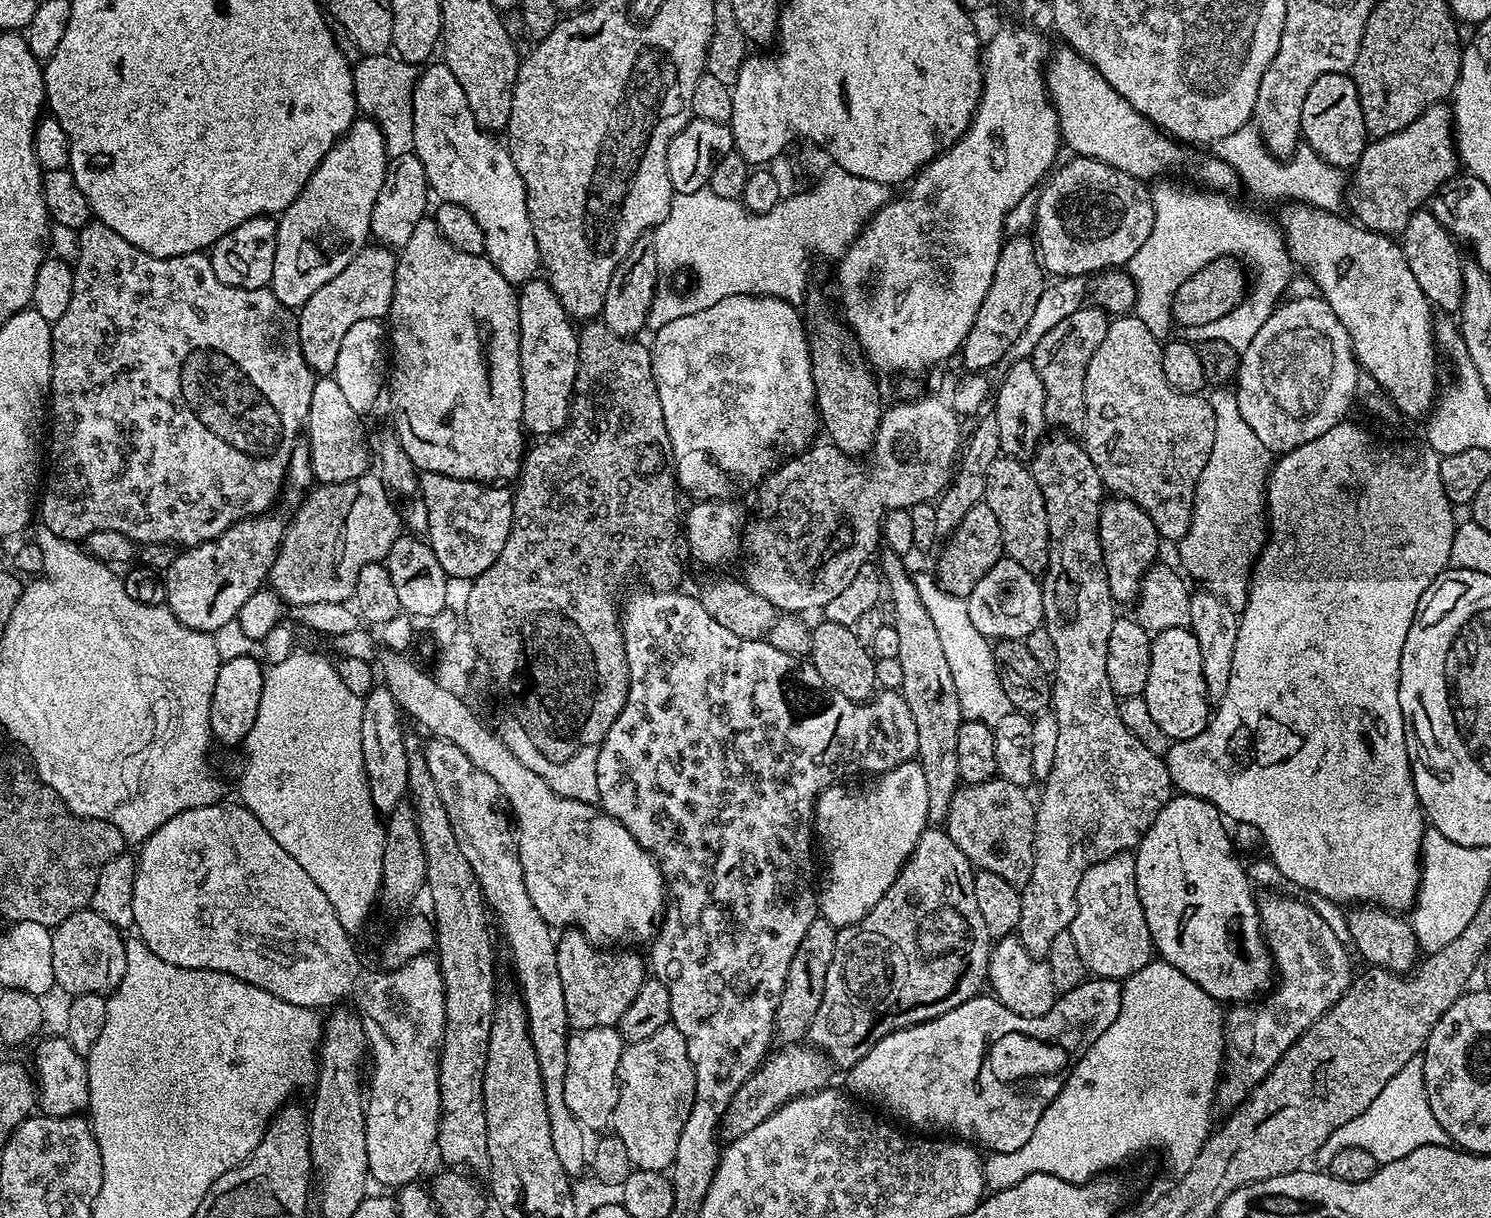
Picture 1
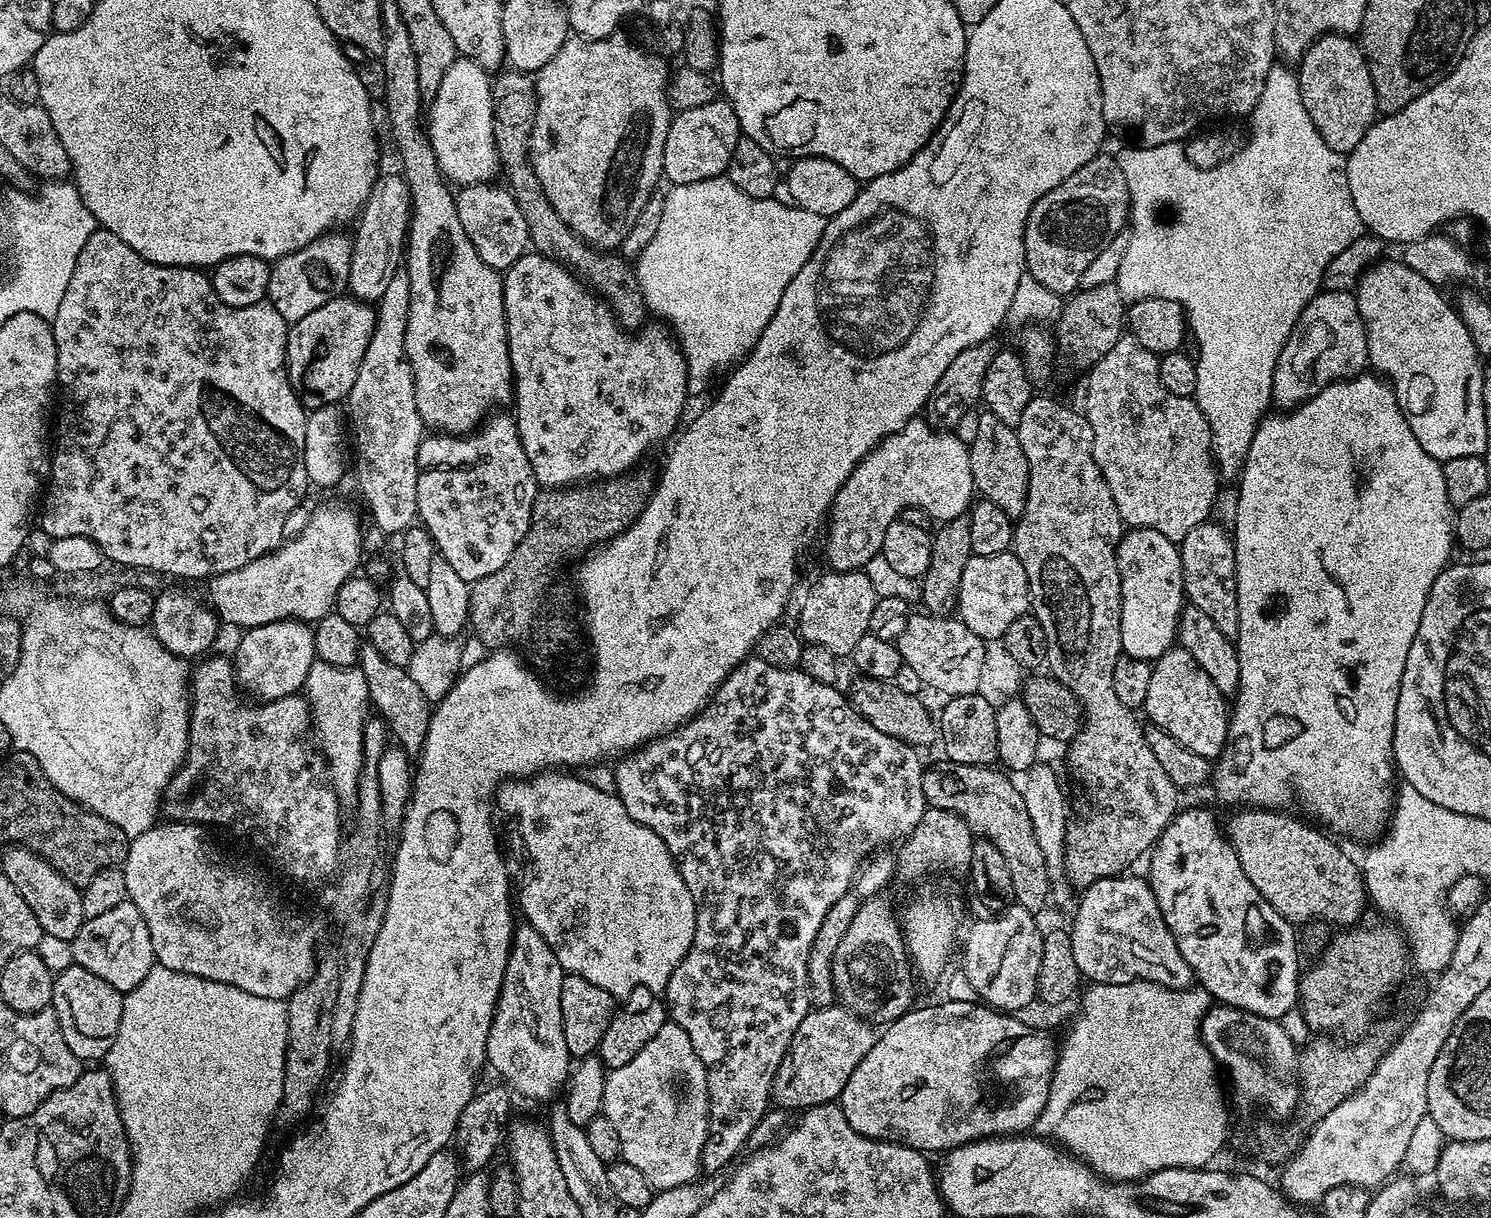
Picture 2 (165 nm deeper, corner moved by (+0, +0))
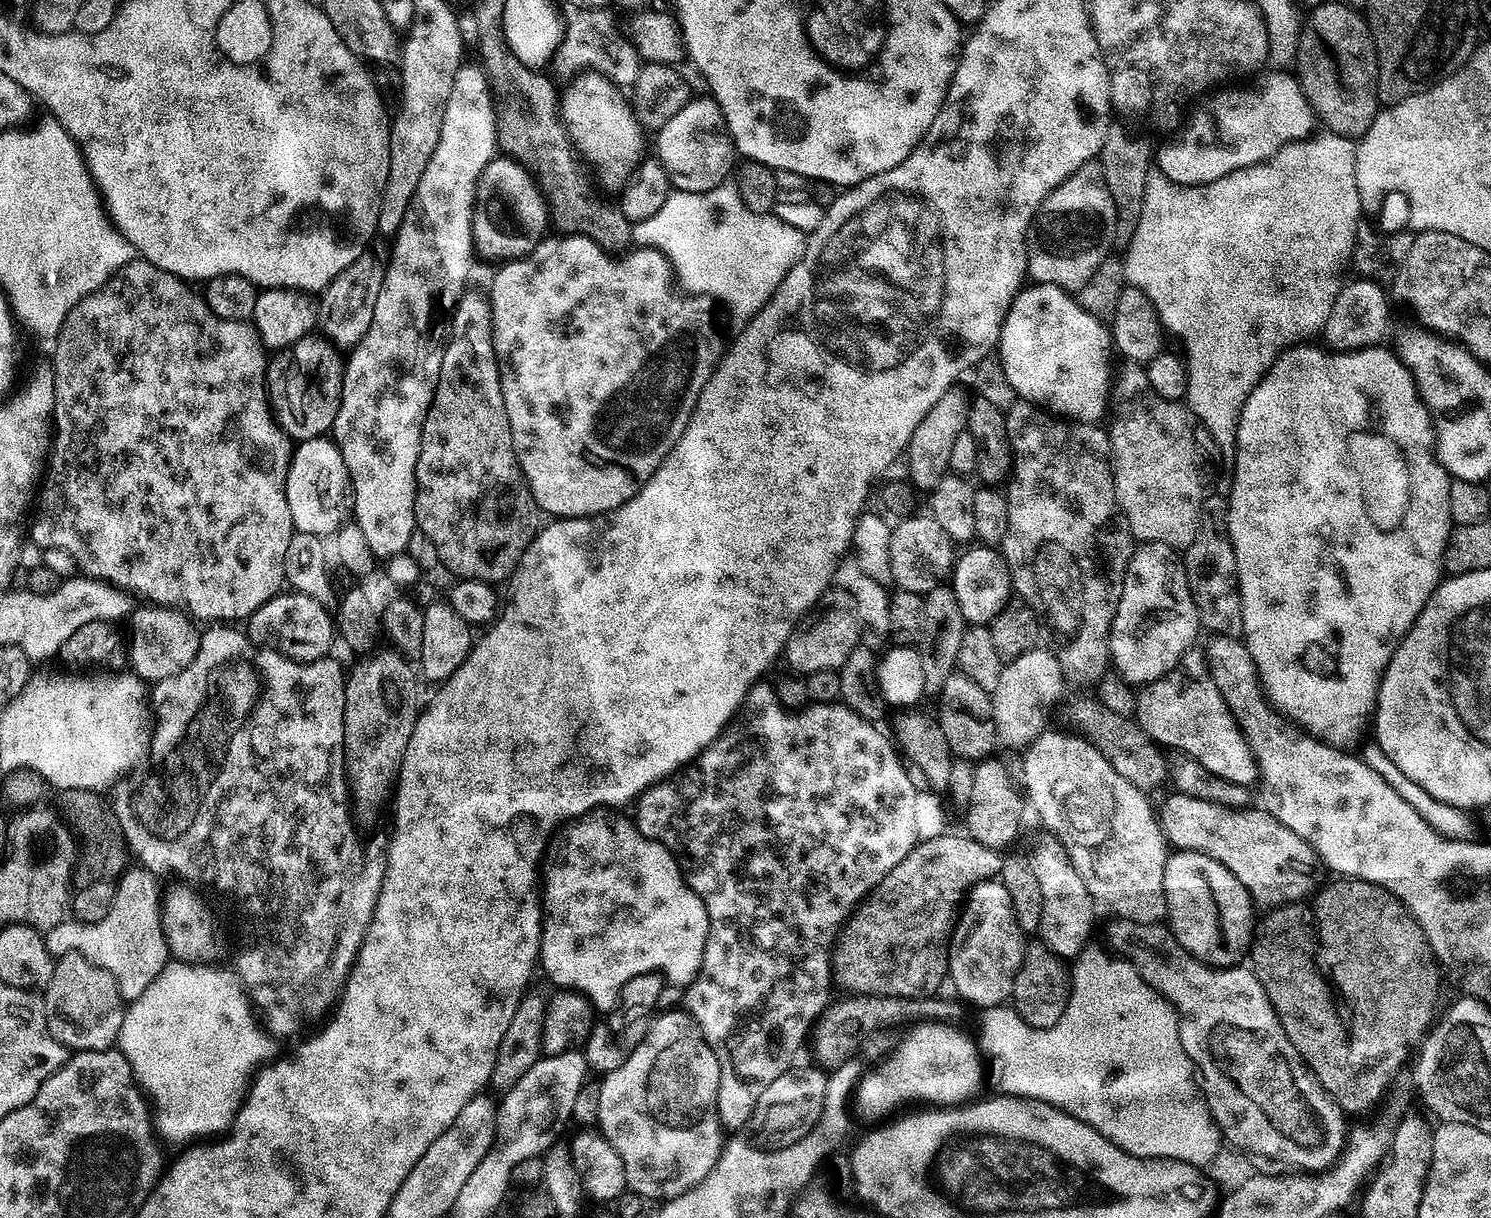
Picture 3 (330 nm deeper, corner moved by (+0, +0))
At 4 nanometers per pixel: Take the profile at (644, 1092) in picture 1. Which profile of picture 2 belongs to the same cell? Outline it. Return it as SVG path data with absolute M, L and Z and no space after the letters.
M665 1022L662 1030L658 1030L626 1066L618 1066L607 1073L602 1114L618 1130L623 1160L635 1166L653 1190L661 1192L693 1183L700 1151L708 1140L708 1083L706 1066L702 1066L702 1058L694 1054L694 1045L682 1026Z

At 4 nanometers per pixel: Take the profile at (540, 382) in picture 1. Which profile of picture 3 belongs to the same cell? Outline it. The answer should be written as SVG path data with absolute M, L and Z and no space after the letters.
M556 234L560 236L545 235L544 239L536 245L536 249L529 252L528 255L520 257L519 260L510 260L499 265L500 269L496 272L496 277L492 280L492 292L490 291L490 299L492 302L492 345L494 346L494 354L498 362L498 374L500 375L500 385L502 386L502 402L506 406L506 418L510 418L510 434L514 442L514 450L516 451L516 461L520 464L522 474L526 478L526 482L530 486L530 494L534 494L534 502L541 510L541 513L547 514L552 518L578 518L579 516L599 516L611 514L615 508L622 506L630 498L634 498L634 494L638 494L638 490L642 490L642 486L654 474L654 470L658 470L658 466L662 466L662 462L666 458L666 454L670 454L670 450L674 450L674 446L678 442L678 438L682 438L682 434L686 430L686 426L690 422L690 418L696 409L698 402L698 394L702 394L702 386L706 386L706 382L710 378L710 374L718 366L718 362L724 357L726 351L726 339L720 333L720 328L716 325L716 312L712 309L714 300L710 295L693 295L685 294L678 287L677 277L674 275L672 263L659 252L657 248L647 246L636 246L625 256L611 256L609 249L603 244L592 240L588 236L579 236L577 234Z

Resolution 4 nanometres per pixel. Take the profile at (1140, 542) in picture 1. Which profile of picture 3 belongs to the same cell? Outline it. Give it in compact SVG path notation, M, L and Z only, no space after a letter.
M1162 542L1137 543L1108 635L1111 667L1130 685L1153 684L1176 668L1186 650L1197 643L1196 635L1201 632L1181 553Z

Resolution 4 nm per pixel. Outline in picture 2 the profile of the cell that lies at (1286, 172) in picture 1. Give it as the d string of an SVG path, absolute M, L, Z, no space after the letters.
M1284 62L1273 63L1270 74L1266 74L1266 82L1262 86L1262 98L1258 98L1258 106L1252 112L1250 123L1252 129L1248 132L1248 144L1235 149L1228 159L1223 160L1213 168L1199 168L1190 162L1185 145L1177 142L1162 146L1127 146L1114 158L1124 172L1128 187L1128 203L1130 205L1130 242L1126 254L1123 255L1122 266L1118 269L1115 286L1122 294L1125 302L1141 300L1142 298L1170 298L1170 302L1178 302L1184 308L1187 327L1190 336L1196 339L1196 348L1200 356L1196 360L1198 370L1198 386L1196 387L1195 402L1202 410L1206 422L1212 431L1212 446L1214 449L1214 463L1219 475L1235 481L1239 477L1244 459L1250 450L1250 442L1256 433L1256 427L1269 411L1268 404L1273 403L1272 382L1274 380L1274 366L1278 366L1278 354L1282 354L1282 346L1290 338L1296 328L1302 310L1321 291L1324 283L1324 271L1330 266L1330 258L1334 254L1342 254L1350 242L1361 235L1362 225L1356 209L1356 198L1353 185L1350 183L1350 164L1346 161L1345 153L1330 150L1326 142L1322 142L1322 134L1310 122L1310 114L1306 114L1306 106L1302 106L1300 93L1300 78L1295 71L1288 68Z

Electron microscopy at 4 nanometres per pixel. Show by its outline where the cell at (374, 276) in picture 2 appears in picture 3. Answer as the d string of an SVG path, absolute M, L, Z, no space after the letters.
M372 254L359 256L321 293L317 303L317 327L321 335L335 347L355 347L370 328L378 291L384 285L384 270L385 265L381 261L379 264Z

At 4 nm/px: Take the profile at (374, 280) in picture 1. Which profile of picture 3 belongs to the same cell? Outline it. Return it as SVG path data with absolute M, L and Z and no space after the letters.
M321 335L304 336L289 348L281 348L266 364L266 397L276 424L293 441L331 433L342 398L345 363Z

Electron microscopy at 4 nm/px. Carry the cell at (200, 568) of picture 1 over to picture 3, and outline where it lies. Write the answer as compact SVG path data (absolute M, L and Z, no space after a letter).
M133 607L130 613L132 645L128 648L128 660L132 663L131 671L145 682L165 680L194 662L194 654L198 654L200 645L200 632L197 625L175 607L144 607L148 608Z

